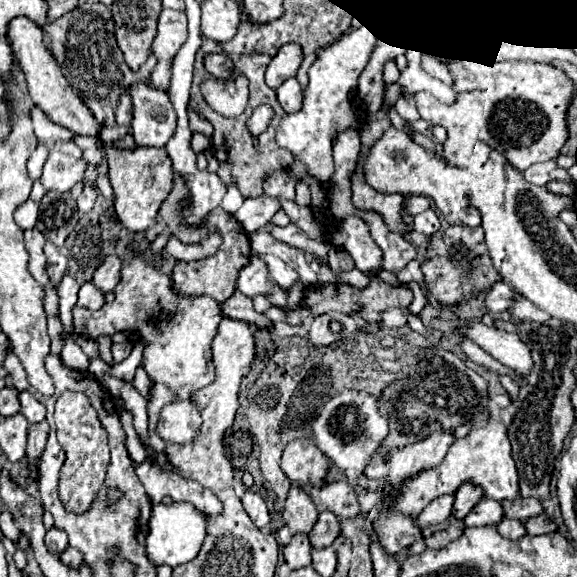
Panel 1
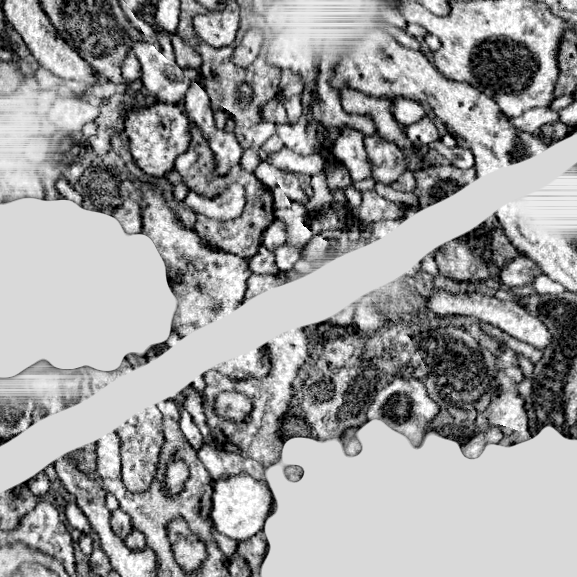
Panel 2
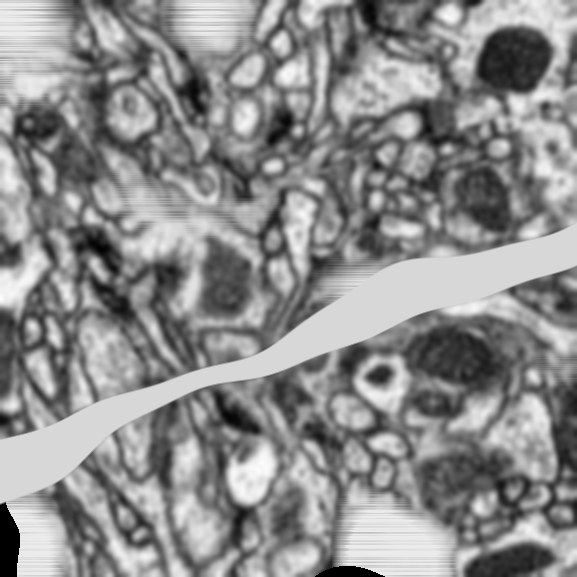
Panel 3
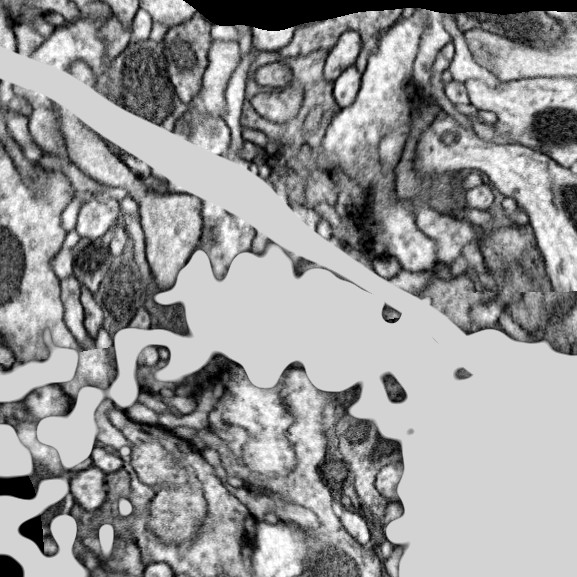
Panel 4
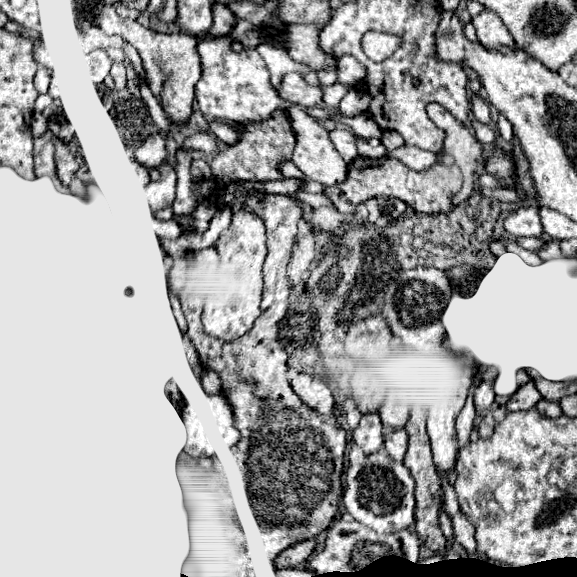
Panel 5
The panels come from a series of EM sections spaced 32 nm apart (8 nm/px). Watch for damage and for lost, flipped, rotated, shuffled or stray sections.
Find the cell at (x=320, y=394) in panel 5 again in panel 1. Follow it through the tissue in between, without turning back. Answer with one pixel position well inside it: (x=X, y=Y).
(x=253, y=503)

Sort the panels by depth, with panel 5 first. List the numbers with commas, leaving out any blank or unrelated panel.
5, 4, 1, 2, 3

